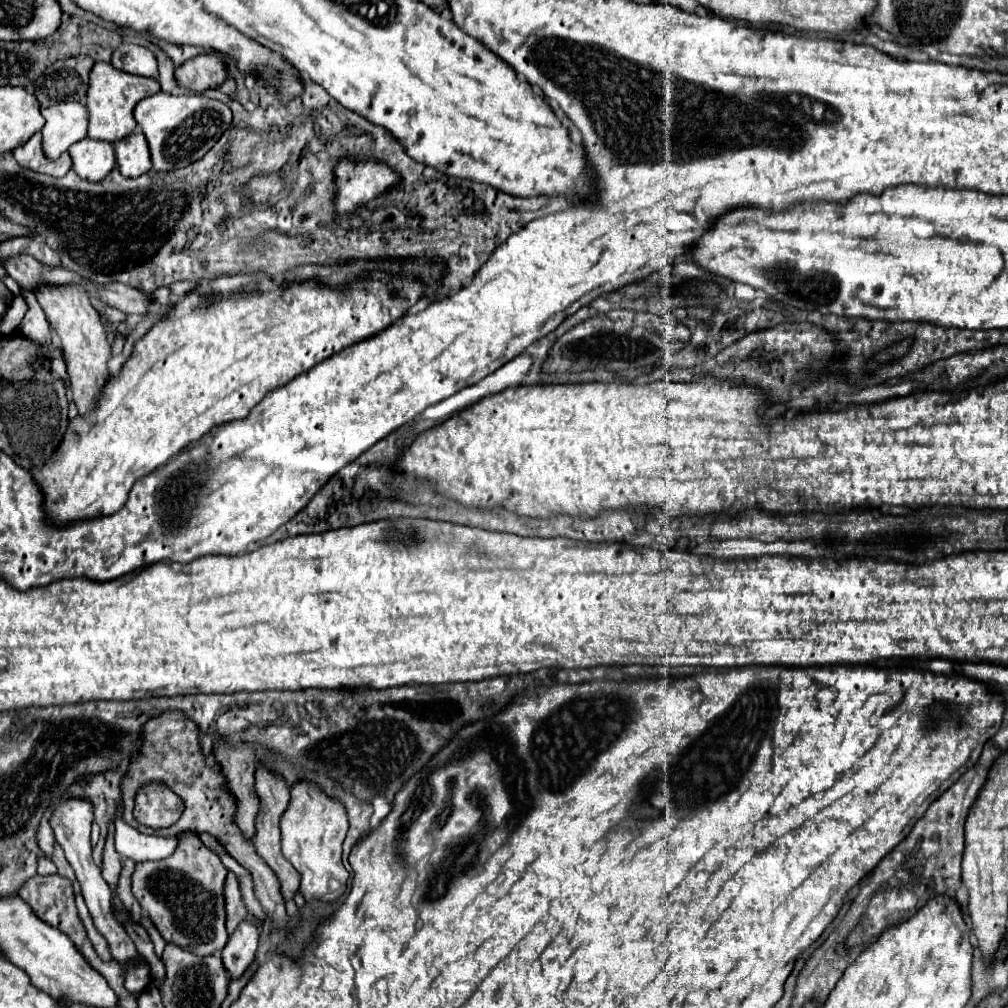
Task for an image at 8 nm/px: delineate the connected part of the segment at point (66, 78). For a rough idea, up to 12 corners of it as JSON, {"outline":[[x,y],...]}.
{"outline":[[90,56],[58,60],[36,80],[42,108],[86,104]]}

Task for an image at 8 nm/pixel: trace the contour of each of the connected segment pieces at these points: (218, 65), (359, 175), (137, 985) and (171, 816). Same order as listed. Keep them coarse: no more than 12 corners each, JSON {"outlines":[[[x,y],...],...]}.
{"outlines":[[[214,54],[190,58],[176,70],[194,92],[218,88],[226,66]],[[382,162],[336,164],[338,214],[366,204],[396,182]],[[150,966],[128,970],[124,986],[142,992],[150,982]],[[164,784],[136,794],[134,818],[155,830],[173,825],[184,802]]]}

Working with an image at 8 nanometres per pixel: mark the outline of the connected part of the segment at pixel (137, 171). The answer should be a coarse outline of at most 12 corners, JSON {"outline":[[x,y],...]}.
{"outline":[[142,130],[122,138],[116,162],[124,178],[152,170]]}

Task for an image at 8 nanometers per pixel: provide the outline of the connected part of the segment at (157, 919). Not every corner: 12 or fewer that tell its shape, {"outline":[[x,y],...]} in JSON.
{"outline":[[198,834],[136,864],[132,894],[166,942],[220,954],[226,874]]}

